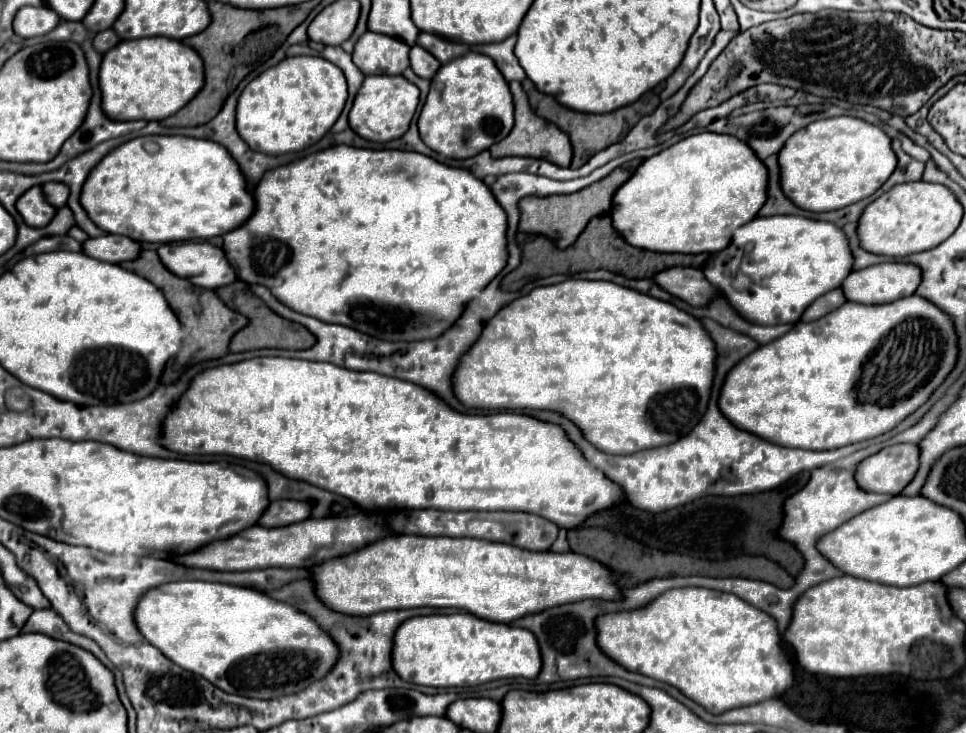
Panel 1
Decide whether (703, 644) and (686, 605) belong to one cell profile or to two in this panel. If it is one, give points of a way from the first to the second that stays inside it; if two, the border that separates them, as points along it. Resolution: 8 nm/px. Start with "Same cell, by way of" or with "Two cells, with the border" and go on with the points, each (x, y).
Same cell, by way of (693, 625)

